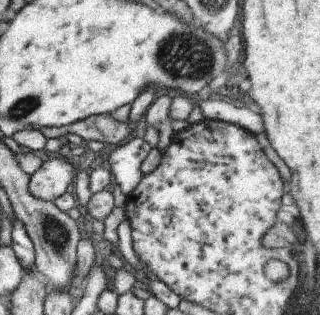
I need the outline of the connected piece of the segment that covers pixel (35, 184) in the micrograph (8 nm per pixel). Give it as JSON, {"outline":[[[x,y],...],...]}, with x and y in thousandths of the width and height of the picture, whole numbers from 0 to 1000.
{"outline":[[[200,502],[131,511],[122,533],[91,559],[84,603],[134,641],[169,641],[203,610],[234,559],[228,527]]]}

